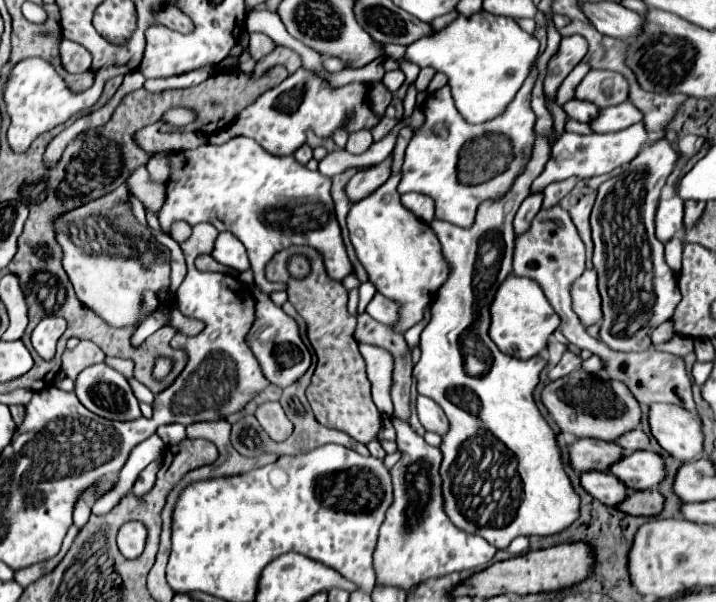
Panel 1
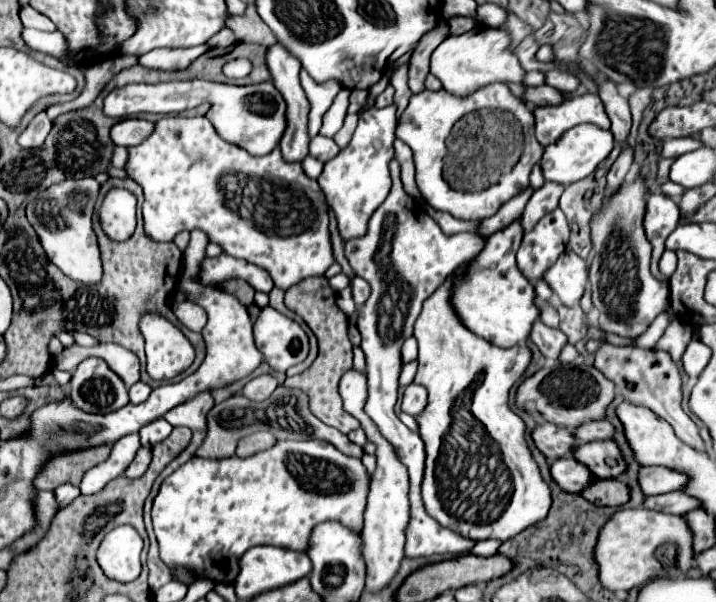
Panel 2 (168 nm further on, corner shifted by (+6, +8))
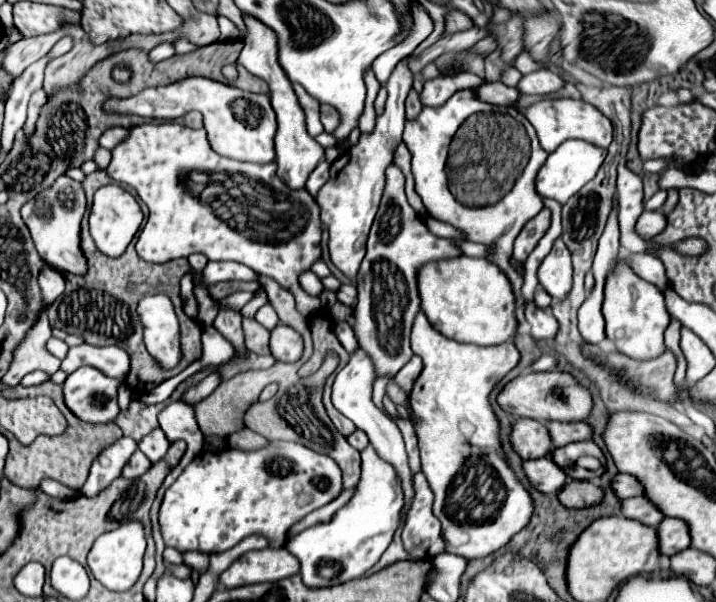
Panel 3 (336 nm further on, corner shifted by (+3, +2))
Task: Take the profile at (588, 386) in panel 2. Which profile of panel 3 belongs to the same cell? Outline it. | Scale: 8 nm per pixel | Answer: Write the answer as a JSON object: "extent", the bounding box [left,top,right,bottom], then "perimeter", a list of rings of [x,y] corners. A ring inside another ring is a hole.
{"extent":[497,371,593,421],"perimeter":[[[561,371],[523,373],[499,391],[497,403],[503,411],[515,417],[529,417],[537,421],[585,421],[593,407],[589,391],[581,387],[569,373]]]}

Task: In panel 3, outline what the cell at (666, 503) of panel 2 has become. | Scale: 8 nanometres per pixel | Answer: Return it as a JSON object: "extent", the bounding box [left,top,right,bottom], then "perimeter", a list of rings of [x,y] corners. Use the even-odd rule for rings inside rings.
{"extent":[621,497,665,527],"perimeter":[[[647,497],[621,499],[621,515],[625,515],[627,519],[641,521],[643,525],[649,525],[649,527],[657,527],[665,517],[651,501],[647,501]]]}

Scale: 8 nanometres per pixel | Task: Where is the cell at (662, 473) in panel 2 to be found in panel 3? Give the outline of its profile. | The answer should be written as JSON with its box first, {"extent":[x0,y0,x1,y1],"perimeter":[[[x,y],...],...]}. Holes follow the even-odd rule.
{"extent":[611,473,643,499],"perimeter":[[[617,473],[617,475],[611,479],[611,489],[613,489],[613,493],[615,493],[619,499],[643,495],[641,483],[639,483],[635,477],[631,477],[631,475],[621,475],[621,473]]]}

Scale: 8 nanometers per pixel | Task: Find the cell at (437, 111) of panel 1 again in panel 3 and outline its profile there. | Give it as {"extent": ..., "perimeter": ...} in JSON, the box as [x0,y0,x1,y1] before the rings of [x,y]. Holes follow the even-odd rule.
{"extent":[403,89,557,339],"perimeter":[[[463,89],[441,107],[423,107],[415,121],[405,123],[403,141],[413,155],[411,171],[415,191],[423,199],[427,213],[465,233],[467,241],[489,245],[487,261],[505,273],[517,297],[517,305],[525,305],[531,337],[553,339],[557,319],[549,311],[539,309],[533,301],[521,297],[523,275],[511,263],[515,237],[523,225],[543,209],[543,201],[535,191],[535,177],[549,153],[539,145],[533,125],[521,111],[483,103],[469,89]]]}

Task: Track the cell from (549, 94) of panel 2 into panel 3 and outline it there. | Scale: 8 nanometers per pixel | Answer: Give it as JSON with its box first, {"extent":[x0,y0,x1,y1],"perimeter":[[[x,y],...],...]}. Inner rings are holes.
{"extent":[473,81,519,105],"perimeter":[[[485,81],[483,85],[475,87],[473,93],[475,93],[477,99],[481,99],[485,103],[491,103],[491,105],[513,105],[517,101],[517,97],[519,97],[517,89],[507,87],[507,85],[499,83],[499,81],[495,81],[495,83]]]}

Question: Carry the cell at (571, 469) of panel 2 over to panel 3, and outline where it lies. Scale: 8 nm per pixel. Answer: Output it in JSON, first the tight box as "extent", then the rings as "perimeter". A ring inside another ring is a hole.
{"extent":[523,457,565,493],"perimeter":[[[549,457],[523,461],[523,473],[529,479],[531,487],[541,493],[557,493],[565,483],[565,473]]]}

